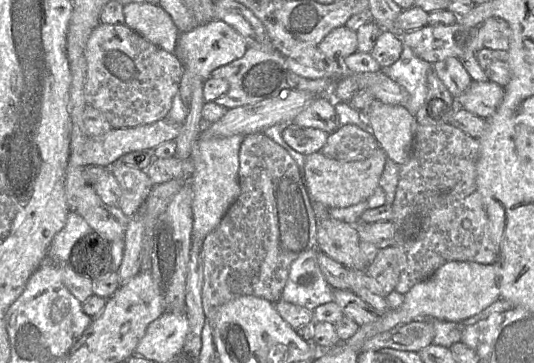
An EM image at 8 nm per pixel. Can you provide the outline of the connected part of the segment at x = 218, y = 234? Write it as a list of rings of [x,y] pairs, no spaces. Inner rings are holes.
[[[262,132],[245,136],[239,150],[240,194],[219,225],[204,239],[200,252],[203,283],[201,301],[212,334],[216,314],[226,302],[251,295],[276,303],[288,279],[291,263],[300,255],[316,248],[317,222],[330,218],[329,208],[312,201],[307,192],[303,172],[291,155]]]

